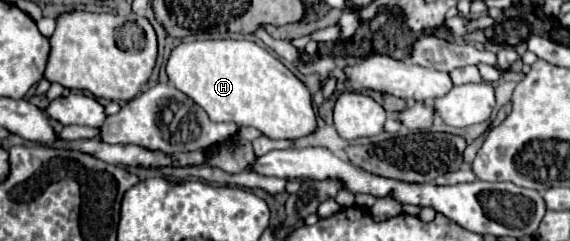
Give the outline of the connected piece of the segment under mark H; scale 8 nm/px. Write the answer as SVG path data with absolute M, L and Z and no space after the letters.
M245 39L191 41L173 49L167 61L171 83L201 105L211 121L251 125L269 139L301 139L317 129L309 89L269 51Z

